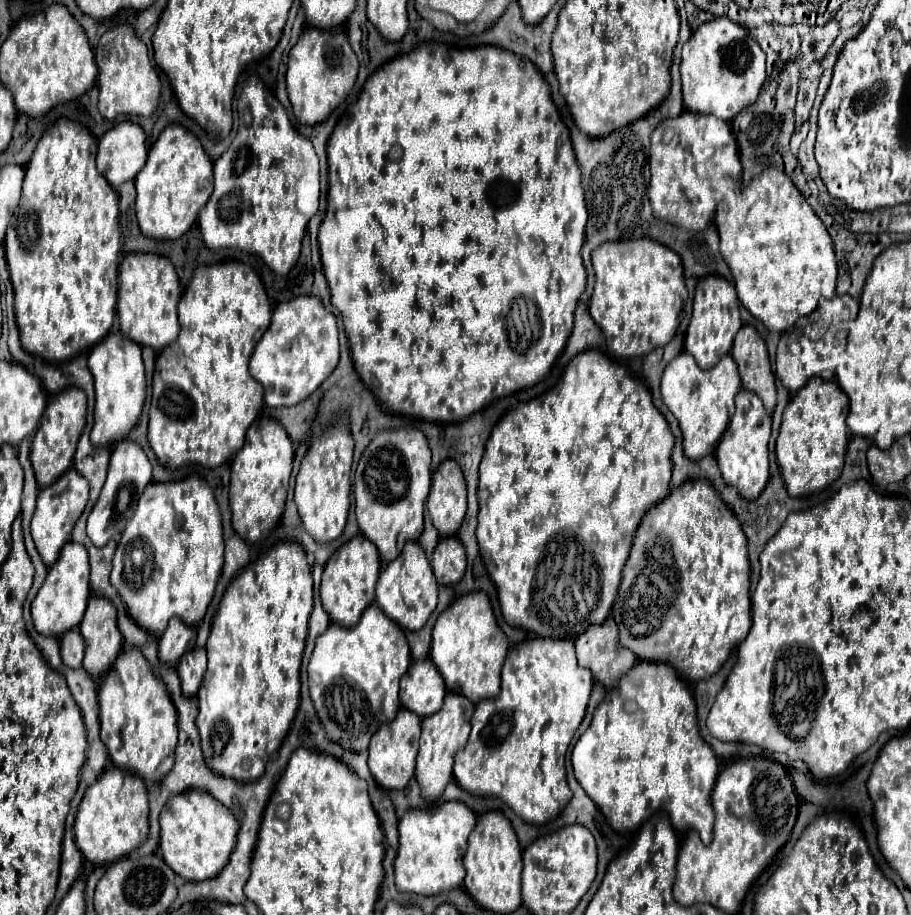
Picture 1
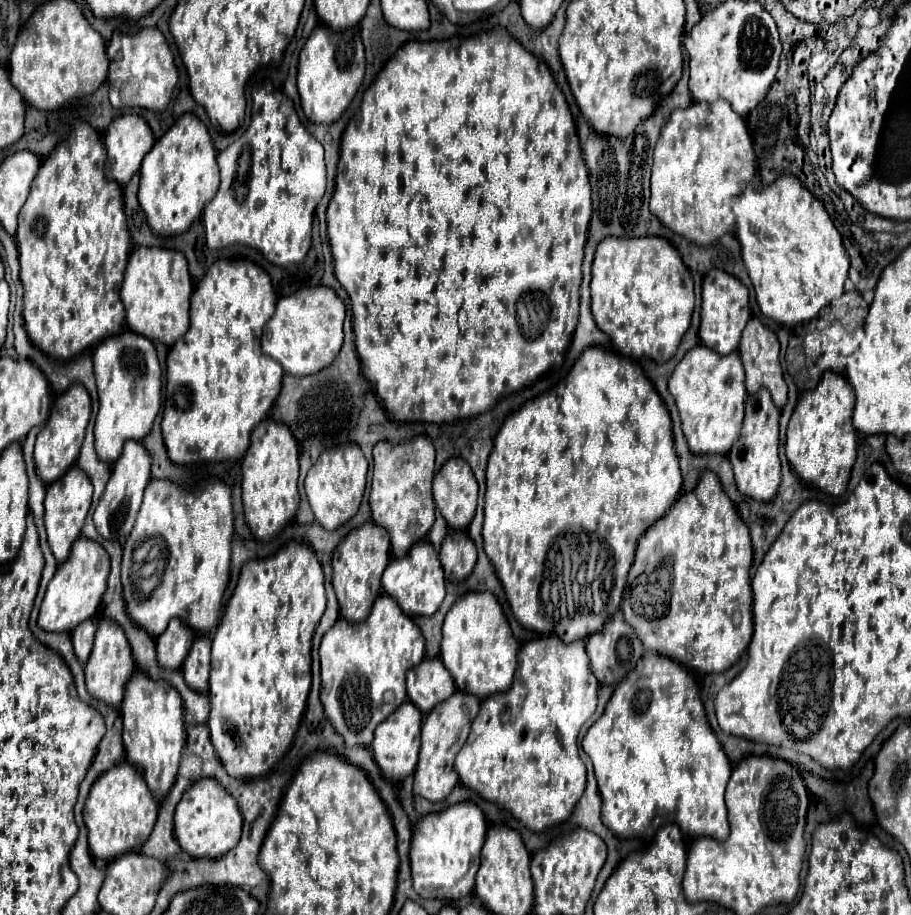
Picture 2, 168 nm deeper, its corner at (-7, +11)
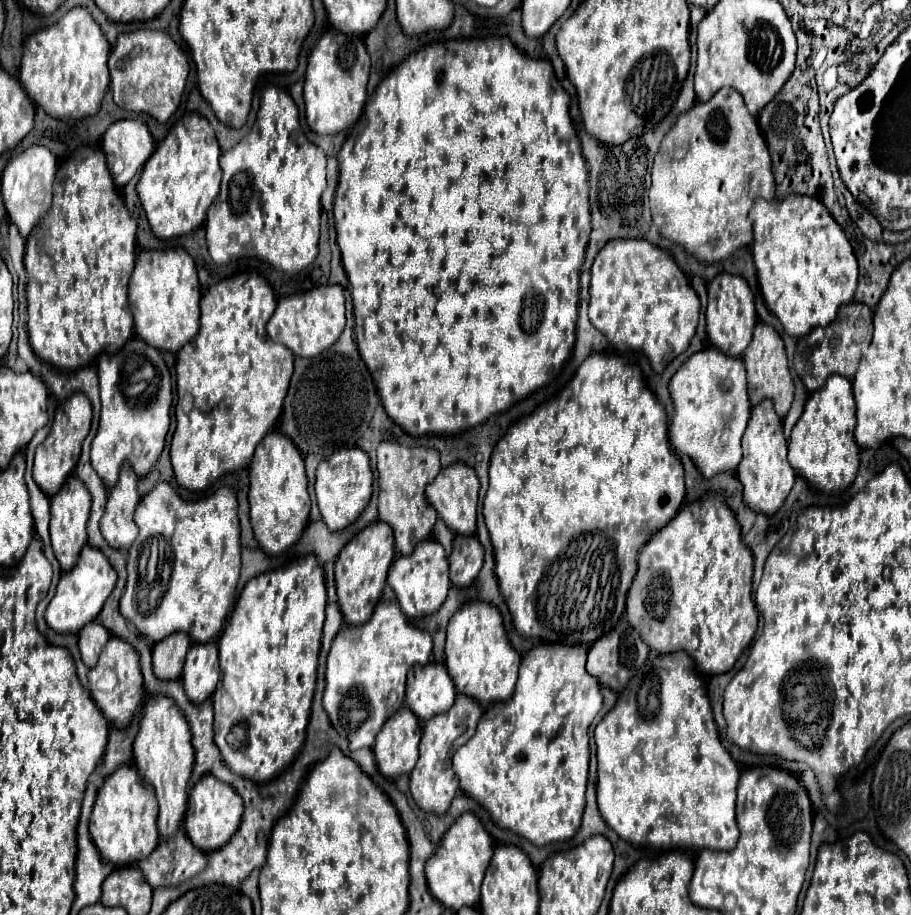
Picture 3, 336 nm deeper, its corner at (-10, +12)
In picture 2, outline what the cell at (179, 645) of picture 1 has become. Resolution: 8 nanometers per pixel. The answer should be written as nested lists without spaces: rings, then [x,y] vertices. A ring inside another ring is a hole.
[[[170,621],[166,633],[162,633],[162,637],[156,639],[158,663],[164,669],[180,669],[182,661],[190,651],[194,637],[196,633],[192,629],[186,629],[182,621]]]

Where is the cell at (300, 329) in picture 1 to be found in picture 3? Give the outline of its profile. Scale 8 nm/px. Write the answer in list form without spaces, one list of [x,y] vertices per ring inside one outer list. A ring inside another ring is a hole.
[[[327,284],[327,286],[313,288],[309,292],[281,298],[275,308],[275,314],[267,324],[267,334],[275,342],[283,342],[289,350],[293,350],[295,356],[313,358],[323,350],[331,348],[339,340],[343,328],[345,328],[343,288],[339,284]]]

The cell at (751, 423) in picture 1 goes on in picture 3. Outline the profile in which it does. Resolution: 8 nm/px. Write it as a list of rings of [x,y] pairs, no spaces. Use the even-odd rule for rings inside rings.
[[[763,400],[751,410],[751,420],[743,434],[743,460],[737,468],[737,480],[743,484],[745,506],[761,514],[777,512],[793,488],[795,470],[787,462],[787,440],[783,436],[783,424],[771,400]]]

